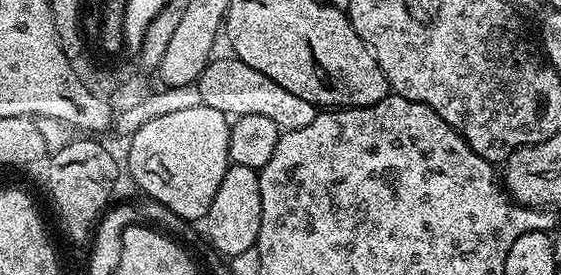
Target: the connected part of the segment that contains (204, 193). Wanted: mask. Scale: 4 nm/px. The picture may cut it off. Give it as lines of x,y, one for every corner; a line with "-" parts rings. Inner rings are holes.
202,103
186,111
157,115
157,119
149,119
149,123
126,142
126,172
127,169
131,172
136,187
150,200
159,201
189,222
202,222
231,160
230,130
231,121
227,114
213,111
213,107

